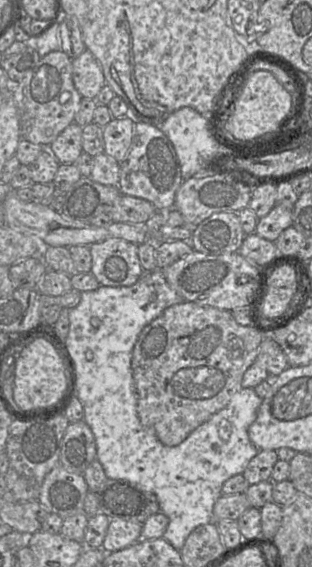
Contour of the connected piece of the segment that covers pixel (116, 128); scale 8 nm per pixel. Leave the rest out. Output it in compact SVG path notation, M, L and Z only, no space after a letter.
M127 117L112 118L103 127L104 153L113 157L117 162L121 162L127 156L134 130L134 121Z

